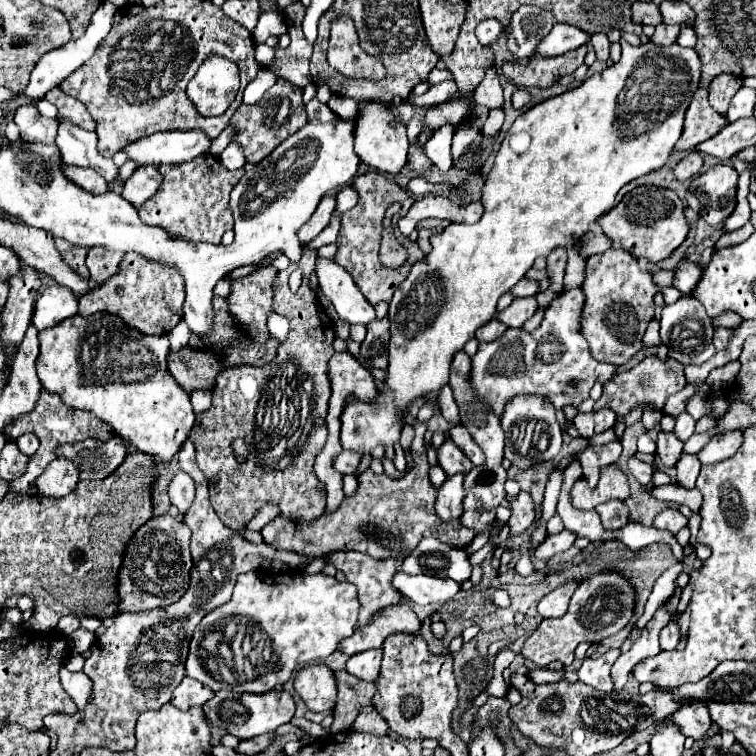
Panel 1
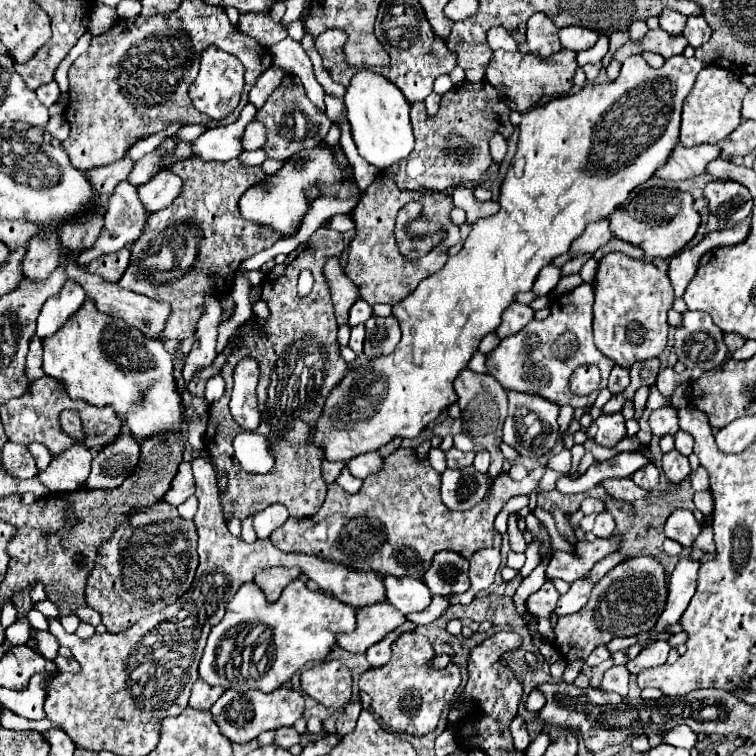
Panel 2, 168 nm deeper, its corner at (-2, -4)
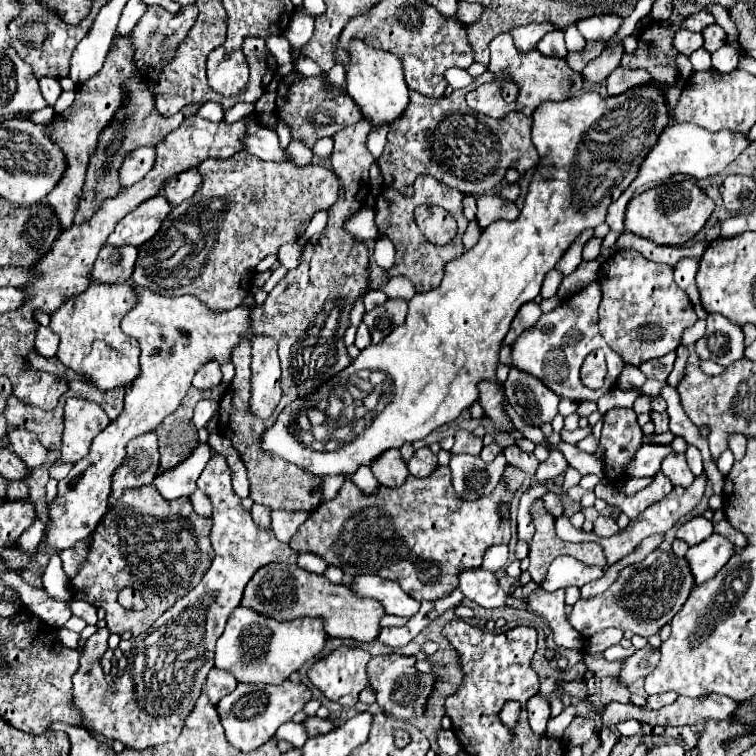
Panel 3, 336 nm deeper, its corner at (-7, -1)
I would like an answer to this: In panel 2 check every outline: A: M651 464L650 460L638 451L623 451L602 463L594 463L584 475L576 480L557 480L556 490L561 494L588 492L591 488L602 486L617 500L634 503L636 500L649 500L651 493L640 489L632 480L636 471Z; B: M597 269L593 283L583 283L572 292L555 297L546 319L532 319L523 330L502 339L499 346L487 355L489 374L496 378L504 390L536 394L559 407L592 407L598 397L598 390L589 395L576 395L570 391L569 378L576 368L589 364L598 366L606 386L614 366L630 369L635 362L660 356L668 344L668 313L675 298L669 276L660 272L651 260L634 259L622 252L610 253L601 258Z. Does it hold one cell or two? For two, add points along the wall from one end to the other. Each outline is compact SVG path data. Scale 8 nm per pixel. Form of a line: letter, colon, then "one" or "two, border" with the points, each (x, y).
A: two, border (630, 477), (606, 477), (599, 485)
B: two, border (593, 283), (592, 336), (594, 344), (617, 365)

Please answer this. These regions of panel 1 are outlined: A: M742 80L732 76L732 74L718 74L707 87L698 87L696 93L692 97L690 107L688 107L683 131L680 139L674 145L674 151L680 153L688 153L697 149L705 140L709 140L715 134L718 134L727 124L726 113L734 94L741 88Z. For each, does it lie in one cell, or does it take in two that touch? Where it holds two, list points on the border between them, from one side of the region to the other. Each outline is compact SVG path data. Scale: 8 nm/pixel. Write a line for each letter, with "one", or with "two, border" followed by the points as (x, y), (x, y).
A: two, border (707, 86), (708, 103), (716, 111), (724, 115)

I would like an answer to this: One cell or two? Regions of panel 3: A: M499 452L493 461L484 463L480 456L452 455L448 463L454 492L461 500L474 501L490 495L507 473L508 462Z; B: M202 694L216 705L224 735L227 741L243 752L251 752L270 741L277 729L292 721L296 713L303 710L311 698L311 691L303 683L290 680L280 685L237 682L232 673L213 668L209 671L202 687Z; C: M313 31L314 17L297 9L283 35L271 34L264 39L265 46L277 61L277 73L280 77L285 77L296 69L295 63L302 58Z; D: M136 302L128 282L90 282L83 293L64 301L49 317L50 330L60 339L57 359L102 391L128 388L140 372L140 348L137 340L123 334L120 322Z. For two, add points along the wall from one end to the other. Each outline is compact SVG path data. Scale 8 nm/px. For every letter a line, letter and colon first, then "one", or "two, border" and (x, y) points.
A: one
B: two, border (238, 682), (227, 694), (216, 706)
C: two, border (284, 34), (284, 37), (290, 44), (291, 59), (294, 63)
D: one

